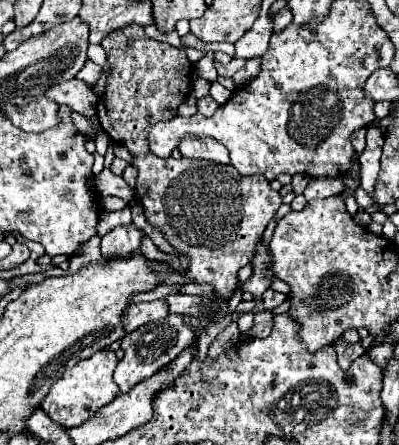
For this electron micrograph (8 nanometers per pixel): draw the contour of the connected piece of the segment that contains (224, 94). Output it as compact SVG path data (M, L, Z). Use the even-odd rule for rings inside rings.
M217 81L213 82L210 87L209 95L219 104L223 105L232 96L232 92L224 88Z

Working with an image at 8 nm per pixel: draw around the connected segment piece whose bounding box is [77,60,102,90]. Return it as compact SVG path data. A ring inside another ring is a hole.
M87 60L81 72L77 74L77 80L83 80L93 90L95 84L97 84L97 80L99 80L99 76L101 76L101 70L99 65Z

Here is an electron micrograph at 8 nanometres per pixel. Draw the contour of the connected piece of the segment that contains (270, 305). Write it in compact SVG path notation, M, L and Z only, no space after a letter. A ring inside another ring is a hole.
M265 290L265 294L263 294L263 304L265 304L265 308L267 310L273 310L273 308L277 308L279 304L283 304L287 300L287 296L285 294L281 294L281 292L275 292L275 290Z

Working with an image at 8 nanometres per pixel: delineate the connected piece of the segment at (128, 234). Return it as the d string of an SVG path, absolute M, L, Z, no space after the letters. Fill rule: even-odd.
M135 224L117 226L101 238L101 252L105 258L129 256L141 246L141 240L143 240L143 230L139 230Z

